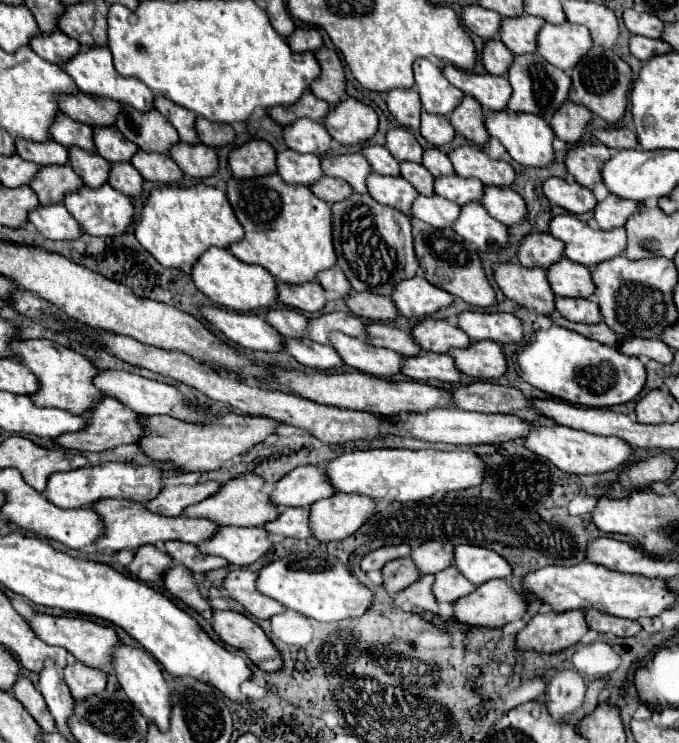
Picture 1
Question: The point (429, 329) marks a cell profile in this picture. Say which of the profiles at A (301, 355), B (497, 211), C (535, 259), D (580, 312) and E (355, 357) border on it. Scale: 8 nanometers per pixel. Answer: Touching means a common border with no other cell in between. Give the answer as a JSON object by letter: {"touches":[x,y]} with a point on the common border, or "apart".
{"A":"apart","B":"apart","C":"apart","D":"apart","E":"apart"}

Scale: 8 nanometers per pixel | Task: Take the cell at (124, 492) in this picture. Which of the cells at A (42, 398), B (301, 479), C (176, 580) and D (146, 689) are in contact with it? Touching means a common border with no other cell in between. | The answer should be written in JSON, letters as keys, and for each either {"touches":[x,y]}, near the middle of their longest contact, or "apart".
{"A":"apart","B":"apart","C":"apart","D":"apart"}

